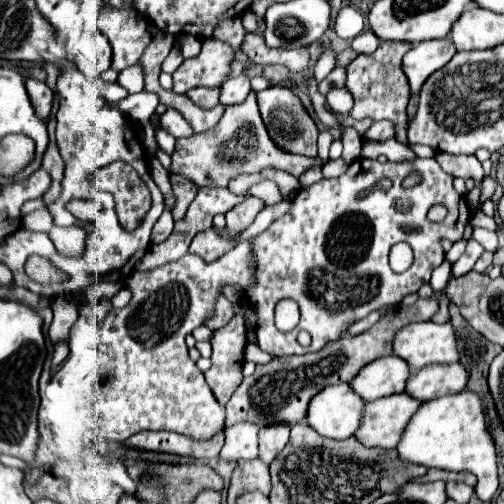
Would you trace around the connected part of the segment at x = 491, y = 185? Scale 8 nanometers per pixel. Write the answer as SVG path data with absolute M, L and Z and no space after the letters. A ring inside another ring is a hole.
M484 176L480 188L482 188L482 198L478 200L478 208L476 208L476 210L480 210L482 204L484 204L488 198L492 198L492 194L494 194L494 190L496 190L496 180L494 180L492 176Z

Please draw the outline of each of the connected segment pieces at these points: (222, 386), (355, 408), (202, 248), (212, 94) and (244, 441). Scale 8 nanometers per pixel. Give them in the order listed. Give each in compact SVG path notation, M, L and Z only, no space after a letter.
M234 316L224 328L212 332L212 366L204 372L210 390L218 404L226 404L238 384L242 382L242 364L246 340L246 322L242 316Z
M334 384L314 396L308 408L306 424L320 436L344 440L358 432L364 406L366 402L348 384Z
M210 228L210 230L204 230L204 232L198 232L196 234L196 238L192 240L188 252L200 256L206 262L214 262L220 256L224 256L228 250L232 250L234 244L236 242L232 242L230 238L220 236L216 230Z
M192 88L188 98L192 98L192 102L204 110L212 110L218 104L218 94L220 88Z
M238 424L226 430L226 444L220 452L224 460L256 460L258 458L258 426Z

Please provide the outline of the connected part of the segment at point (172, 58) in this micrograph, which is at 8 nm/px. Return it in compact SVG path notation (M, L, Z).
M172 48L170 54L168 54L168 58L162 62L162 70L166 70L166 72L172 70L172 72L174 72L174 70L182 64L182 60L184 60L184 58L180 56L180 52L178 52L176 48Z

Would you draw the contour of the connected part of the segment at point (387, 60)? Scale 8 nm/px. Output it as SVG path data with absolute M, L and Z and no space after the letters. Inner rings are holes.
M384 40L376 48L376 52L368 56L358 56L348 64L348 80L346 88L354 96L354 108L350 112L352 118L372 118L372 120L392 120L396 124L396 140L406 142L406 104L410 98L410 88L406 74L402 72L402 56L412 48L412 44L398 44Z

